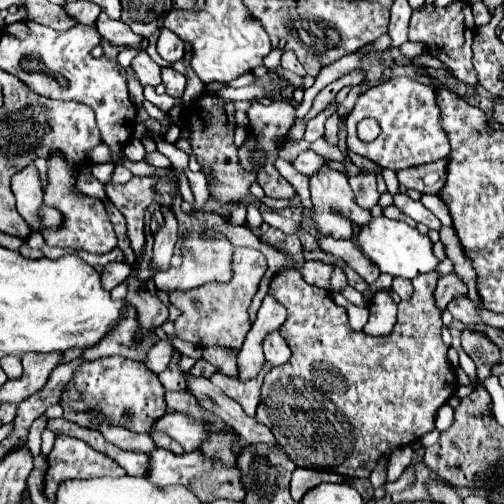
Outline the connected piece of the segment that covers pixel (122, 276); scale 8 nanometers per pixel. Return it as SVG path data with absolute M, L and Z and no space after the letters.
M112 262L112 264L106 264L106 268L102 270L102 288L104 290L112 290L114 286L118 286L120 282L124 282L130 274L130 266L128 264L120 264L120 262Z

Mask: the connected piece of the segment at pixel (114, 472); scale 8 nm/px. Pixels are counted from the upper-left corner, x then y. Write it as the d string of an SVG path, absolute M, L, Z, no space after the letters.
M58 436L52 452L48 454L46 470L46 496L54 500L60 482L68 478L96 478L96 476L124 476L124 468L112 458L96 452L84 440Z

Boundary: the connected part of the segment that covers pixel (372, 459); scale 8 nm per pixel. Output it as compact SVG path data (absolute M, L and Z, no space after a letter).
M270 228L262 240L292 260L292 268L284 268L284 272L276 274L268 290L268 294L274 296L288 312L286 322L280 326L280 334L288 340L292 356L286 364L276 366L266 374L256 420L272 430L276 442L296 466L334 472L344 478L368 478L382 456L390 458L396 448L408 446L420 440L422 434L434 430L436 410L456 390L458 380L446 356L448 346L440 336L442 312L434 306L432 296L438 274L428 272L412 280L414 294L408 302L398 304L398 322L394 330L388 336L374 338L364 332L354 332L348 326L346 308L334 304L328 290L312 286L304 280L304 248L294 234Z

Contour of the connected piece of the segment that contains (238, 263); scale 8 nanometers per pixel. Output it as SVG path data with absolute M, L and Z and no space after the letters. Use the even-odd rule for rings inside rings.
M238 248L234 256L234 276L230 282L208 282L200 288L192 288L188 292L172 292L170 302L182 312L176 326L176 336L196 346L230 346L240 348L250 330L248 308L252 298L256 296L256 288L260 286L266 274L266 258L262 252L252 248ZM194 298L200 300L200 310L194 308Z

